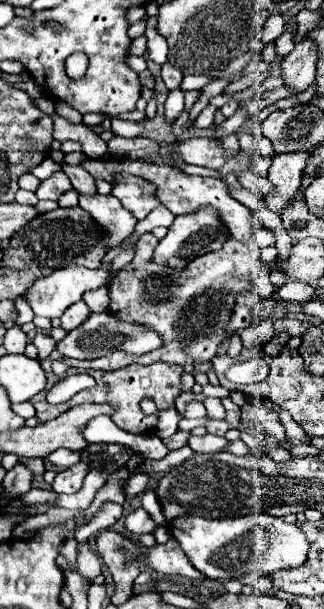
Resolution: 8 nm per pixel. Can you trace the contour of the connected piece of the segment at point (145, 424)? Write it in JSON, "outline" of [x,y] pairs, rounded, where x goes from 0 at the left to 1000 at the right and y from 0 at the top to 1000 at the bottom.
{"outline":[[[145,585],[145,588],[127,594],[133,608],[139,608],[139,614],[145,614],[145,637],[139,637],[133,644],[120,644],[120,647],[96,657],[96,663],[102,663],[108,673],[114,673],[114,686],[120,686],[127,693],[157,690],[157,686],[176,686],[182,680],[207,677],[213,670],[225,670],[225,667],[238,667],[238,663],[336,663],[336,667],[355,670],[355,677],[349,677],[343,686],[367,703],[380,703],[386,709],[404,709],[404,713],[460,713],[460,709],[478,706],[478,700],[485,700],[485,683],[454,683],[454,680],[441,680],[441,673],[435,673],[435,667],[429,667],[435,657],[441,657],[441,654],[472,654],[485,673],[509,673],[509,670],[534,667],[540,657],[546,657],[546,650],[559,647],[559,614],[565,614],[565,604],[559,604],[559,601],[546,601],[546,598],[515,598],[515,594],[478,594],[478,598],[466,598],[466,601],[404,598],[404,601],[367,604],[367,608],[343,608],[343,611],[269,608],[281,617],[293,617],[299,634],[281,637],[281,640],[244,644],[231,654],[219,654],[219,657],[201,660],[201,663],[157,667],[157,663],[145,663],[145,657],[139,657],[139,647],[151,644],[151,637],[164,637],[188,621],[244,611],[238,604],[213,604],[194,617],[164,614],[164,608],[157,608],[164,588],[170,588],[170,585]]]}

